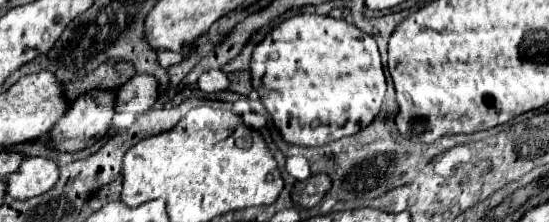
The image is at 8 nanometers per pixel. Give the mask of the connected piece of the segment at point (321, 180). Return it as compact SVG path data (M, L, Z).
M325 173L313 175L311 179L305 181L305 189L307 189L307 195L311 195L311 193L315 193L315 195L327 195L329 189L331 189L331 179Z

